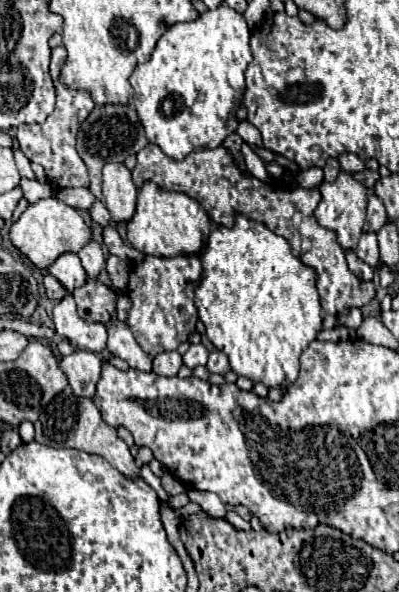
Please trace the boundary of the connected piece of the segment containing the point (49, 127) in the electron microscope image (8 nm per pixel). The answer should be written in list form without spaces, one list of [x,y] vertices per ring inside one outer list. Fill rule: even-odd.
[[[64,46],[54,48],[52,58],[50,58],[50,76],[52,76],[54,88],[56,88],[56,108],[54,108],[54,112],[42,124],[22,124],[22,126],[18,126],[16,138],[20,142],[22,152],[28,156],[28,160],[44,166],[46,178],[52,186],[56,186],[56,188],[88,188],[90,186],[88,172],[86,172],[86,166],[84,166],[82,158],[76,152],[76,134],[80,130],[80,124],[92,112],[94,102],[92,102],[88,92],[70,90],[70,88],[66,88],[64,84],[58,82],[58,74],[60,74],[60,68],[64,66],[64,60],[66,60],[66,48]]]

